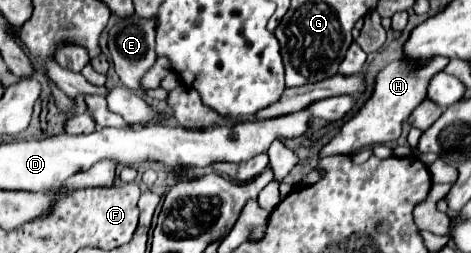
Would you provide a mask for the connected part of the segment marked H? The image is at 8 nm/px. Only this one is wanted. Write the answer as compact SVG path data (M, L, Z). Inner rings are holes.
M433 58L429 64L417 66L413 62L399 60L399 62L391 62L389 66L385 66L377 74L377 78L375 78L373 94L369 96L369 100L357 110L357 114L353 114L341 126L341 130L331 138L331 142L319 152L319 158L335 156L335 154L353 154L355 150L361 150L363 146L371 146L371 144L391 144L391 142L395 142L399 138L399 134L401 134L403 120L427 96L429 80L433 78L435 72L443 70L447 62L449 62L447 58Z

